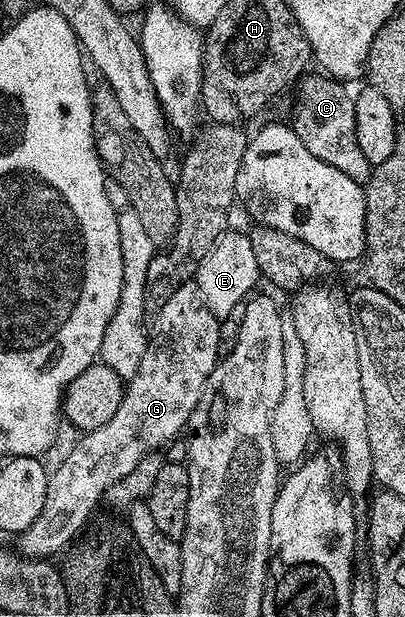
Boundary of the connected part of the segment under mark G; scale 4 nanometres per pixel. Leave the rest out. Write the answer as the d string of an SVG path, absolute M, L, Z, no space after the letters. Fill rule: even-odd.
M195 283L177 287L177 291L169 295L169 303L165 303L165 307L161 307L159 314L150 322L141 367L137 367L137 371L126 382L121 407L117 407L113 419L109 419L105 427L97 427L92 433L83 433L80 441L68 451L67 458L56 469L50 470L45 507L41 509L41 515L37 515L37 519L17 537L17 549L22 556L51 559L54 553L62 554L76 540L74 537L82 531L91 512L106 498L109 487L125 479L125 475L129 475L129 471L133 471L133 467L137 467L145 455L162 450L162 445L169 444L178 433L180 436L186 430L189 415L193 415L193 407L197 407L197 399L201 399L201 391L205 391L205 383L213 367L219 363L219 322L220 318L215 317L203 304Z

